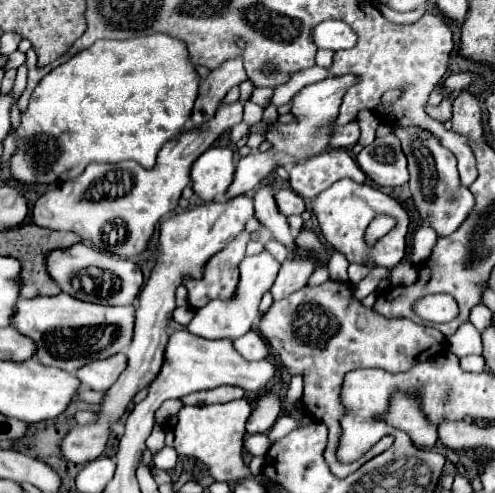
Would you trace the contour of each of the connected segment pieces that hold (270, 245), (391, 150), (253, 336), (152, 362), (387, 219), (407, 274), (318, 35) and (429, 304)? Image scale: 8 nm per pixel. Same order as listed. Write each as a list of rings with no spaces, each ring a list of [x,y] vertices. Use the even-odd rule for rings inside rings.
[[[274,239],[264,241],[264,249],[266,249],[276,261],[280,261],[280,263],[284,263],[284,261],[290,257],[290,251],[288,251],[284,245],[280,245],[278,241],[274,241]]]
[[[394,133],[386,137],[376,137],[356,155],[356,163],[378,185],[398,187],[408,183],[406,157]]]
[[[250,329],[244,337],[234,341],[234,347],[242,353],[242,357],[250,359],[250,361],[258,361],[258,359],[266,359],[270,353],[270,347],[266,343],[266,339],[256,331]]]
[[[238,195],[226,201],[212,201],[198,205],[184,213],[174,213],[160,223],[160,239],[158,239],[158,259],[150,273],[148,283],[144,285],[138,309],[136,309],[136,329],[134,339],[128,349],[128,369],[118,377],[118,381],[108,389],[100,401],[100,409],[96,413],[96,421],[84,427],[70,429],[62,443],[60,453],[64,459],[72,463],[88,463],[100,457],[106,449],[110,439],[112,427],[122,419],[122,415],[132,405],[132,399],[138,391],[146,389],[162,369],[164,363],[164,349],[168,343],[168,329],[172,323],[172,311],[176,309],[176,289],[182,285],[184,277],[202,277],[202,269],[212,255],[222,251],[240,231],[244,231],[244,223],[252,217],[254,205],[252,199],[246,195]]]
[[[387,215],[376,216],[366,229],[365,240],[368,245],[373,245],[382,236],[390,232],[395,226],[394,218]]]
[[[408,261],[398,263],[396,267],[390,269],[390,283],[392,285],[412,285],[416,279],[418,279],[418,269]]]
[[[324,21],[314,29],[312,37],[318,49],[330,49],[330,51],[350,49],[356,45],[358,39],[344,21]]]
[[[431,294],[414,303],[414,313],[429,322],[444,323],[458,315],[458,305],[449,294]]]

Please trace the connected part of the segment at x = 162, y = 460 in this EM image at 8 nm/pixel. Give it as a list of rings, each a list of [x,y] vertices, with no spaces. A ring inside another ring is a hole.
[[[164,447],[164,449],[154,457],[154,463],[156,463],[156,469],[170,471],[170,469],[176,467],[176,463],[178,463],[178,455],[174,453],[174,449]]]

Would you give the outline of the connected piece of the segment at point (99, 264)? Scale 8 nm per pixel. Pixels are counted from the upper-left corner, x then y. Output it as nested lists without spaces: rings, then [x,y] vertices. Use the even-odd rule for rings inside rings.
[[[82,243],[72,245],[66,251],[50,253],[48,269],[64,293],[70,293],[72,297],[78,297],[78,299],[90,301],[90,303],[130,305],[136,301],[136,297],[144,285],[142,271],[132,259],[124,259],[120,255],[106,255],[98,249],[94,249],[90,245],[82,245]]]

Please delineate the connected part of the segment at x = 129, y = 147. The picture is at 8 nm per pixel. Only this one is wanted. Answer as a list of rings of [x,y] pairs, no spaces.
[[[154,33],[154,35],[146,35],[146,37],[134,37],[134,39],[126,39],[126,41],[110,41],[110,39],[102,39],[96,41],[92,47],[76,53],[70,61],[58,65],[56,69],[52,69],[32,91],[28,109],[22,113],[20,117],[20,127],[16,129],[16,153],[10,157],[10,175],[14,181],[22,183],[22,185],[56,185],[56,183],[64,183],[64,181],[72,181],[76,179],[86,165],[90,163],[120,163],[120,161],[136,161],[140,163],[144,169],[152,169],[156,163],[156,153],[160,151],[160,147],[174,139],[184,123],[188,121],[196,95],[198,95],[198,85],[200,85],[200,77],[194,71],[190,57],[188,57],[188,49],[186,45],[182,45],[182,41],[176,41],[176,37],[166,37],[162,33]]]

